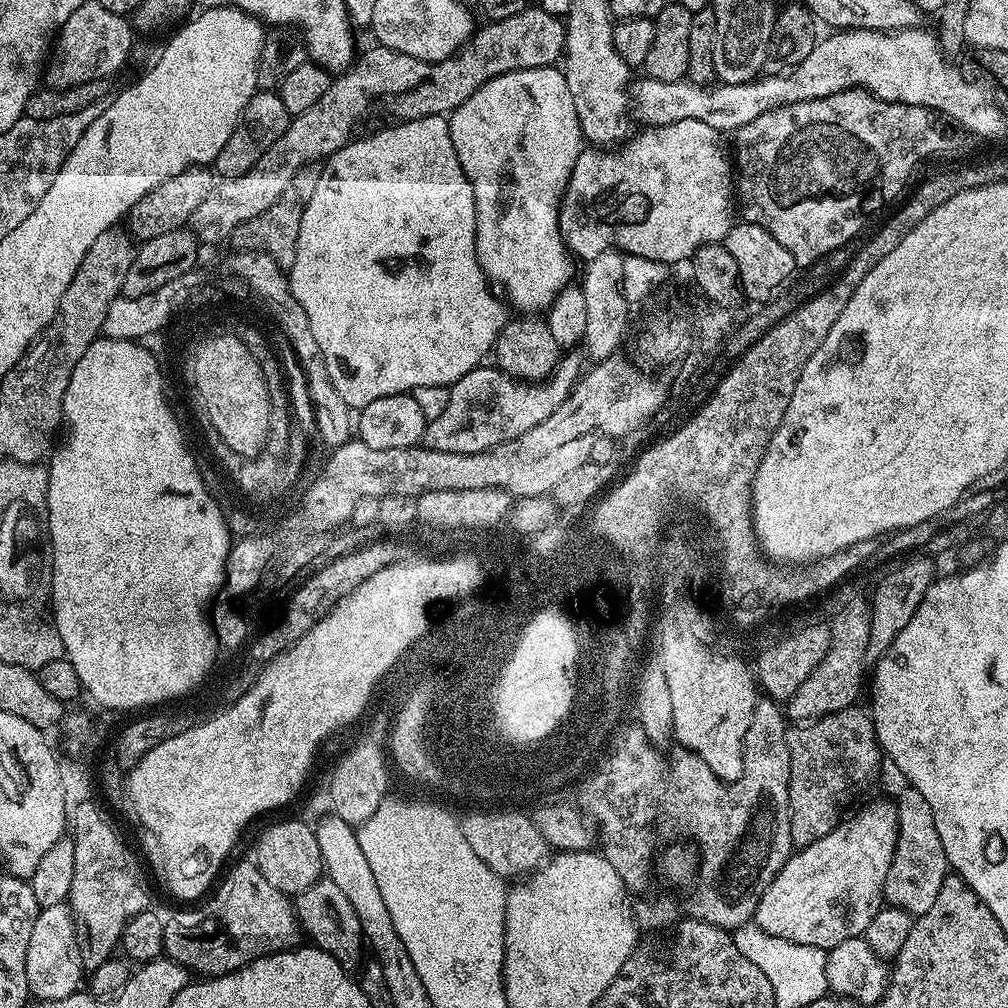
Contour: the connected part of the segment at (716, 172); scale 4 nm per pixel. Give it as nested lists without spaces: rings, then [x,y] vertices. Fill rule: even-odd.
[[[697,120],[657,124],[645,127],[643,130],[645,132],[637,131],[635,135],[619,145],[615,151],[601,150],[596,146],[588,146],[581,151],[578,162],[570,174],[570,182],[566,186],[564,197],[560,199],[560,232],[564,235],[564,242],[568,245],[568,251],[572,253],[573,257],[580,259],[581,256],[581,261],[587,262],[598,258],[598,254],[617,248],[621,253],[630,256],[650,258],[654,262],[675,266],[679,260],[691,261],[692,255],[703,244],[721,243],[727,238],[729,230],[732,229],[734,217],[732,217],[731,210],[728,209],[728,203],[731,200],[733,203],[734,200],[734,164],[729,153],[728,156],[724,153],[724,144],[720,141],[723,140],[721,133],[714,131],[710,126],[706,126],[706,122],[698,122]]]

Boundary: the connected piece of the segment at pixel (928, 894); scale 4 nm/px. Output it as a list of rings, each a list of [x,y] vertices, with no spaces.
[[[908,786],[900,797],[895,797],[894,803],[898,814],[898,838],[890,871],[886,873],[884,898],[891,907],[906,910],[915,918],[934,906],[934,898],[938,898],[950,869],[942,850],[942,838],[938,838],[938,826],[934,826],[934,810],[930,810],[930,802],[926,802],[918,790]]]

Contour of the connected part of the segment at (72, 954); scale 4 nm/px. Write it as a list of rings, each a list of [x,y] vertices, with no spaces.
[[[67,903],[58,906],[46,906],[36,913],[34,930],[30,930],[30,946],[26,946],[26,982],[28,991],[37,1001],[57,1000],[74,994],[81,987],[80,979],[86,976],[86,969],[80,957],[80,947],[76,941],[76,923]]]

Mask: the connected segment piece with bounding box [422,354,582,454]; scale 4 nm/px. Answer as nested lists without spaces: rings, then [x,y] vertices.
[[[576,354],[561,355],[552,375],[539,383],[516,379],[495,366],[481,366],[451,385],[446,410],[438,418],[428,421],[424,430],[423,447],[450,450],[450,454],[484,452],[504,440],[526,434],[538,422],[546,422],[576,386],[582,375]]]

